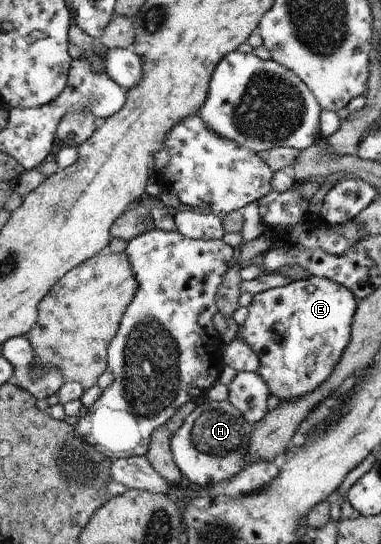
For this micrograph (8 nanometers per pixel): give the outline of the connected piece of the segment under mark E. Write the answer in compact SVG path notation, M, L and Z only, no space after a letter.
M312 276L295 280L286 286L254 294L248 316L238 327L236 338L244 341L257 354L260 361L257 373L267 384L270 394L278 397L280 403L299 400L314 392L334 372L349 345L357 306L358 301L352 291L329 278Z

